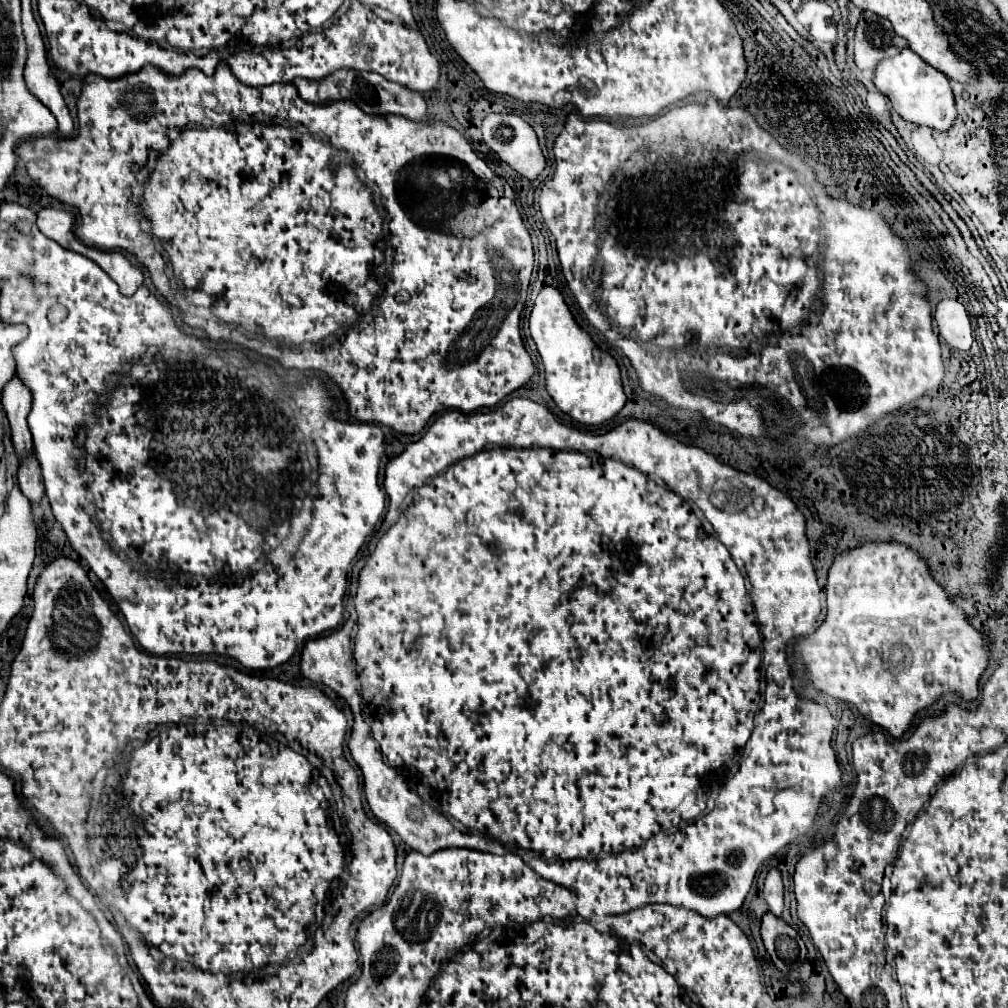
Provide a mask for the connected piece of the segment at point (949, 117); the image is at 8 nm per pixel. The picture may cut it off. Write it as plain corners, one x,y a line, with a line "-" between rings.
902,49
896,57
882,59
876,65
874,73
874,85
880,93
884,93
890,101
896,113
916,125
926,125
936,131
946,131
952,127
956,119
956,107
954,107
954,95
948,83
948,77
928,65
922,57
918,57
912,49

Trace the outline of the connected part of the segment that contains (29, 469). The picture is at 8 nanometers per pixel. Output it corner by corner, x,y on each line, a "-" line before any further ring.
28,457
20,463
22,467
18,469
18,485
20,485
20,491
28,497
28,501
32,505
38,505
44,497
44,485
42,485
42,475
40,475
40,467
38,467
38,461
36,457

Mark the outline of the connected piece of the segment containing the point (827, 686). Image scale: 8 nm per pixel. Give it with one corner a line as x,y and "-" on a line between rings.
878,541
878,543
864,543
862,547
850,549
850,551
842,553
840,557
834,559
834,563
830,567
830,573
828,573
828,617
826,617
826,621
812,635
808,635
806,639
802,639
796,645
796,653
808,665
810,683
816,689
820,689
820,691
824,691
824,693
828,693
832,697
838,697
838,699
844,699
844,701
854,703
858,707
858,711
866,719
870,719
874,725
884,727
892,737
902,737
904,731
910,727
912,717
920,709
930,707
936,701
936,697
942,695
942,693
946,693
946,691
960,691
960,695
964,699
972,701
978,695
978,677
986,669
986,659
988,659
984,637
966,621
964,613
956,605
952,605
948,601
944,587
940,587
930,577
928,567
926,567
926,561
922,561
918,557
918,553
914,553
906,545
900,545
900,543
882,543
882,541

